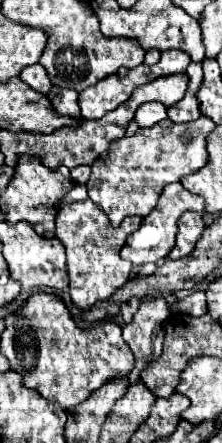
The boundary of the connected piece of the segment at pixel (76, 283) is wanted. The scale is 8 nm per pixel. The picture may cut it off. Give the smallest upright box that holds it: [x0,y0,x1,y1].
[57,198,141,310]

